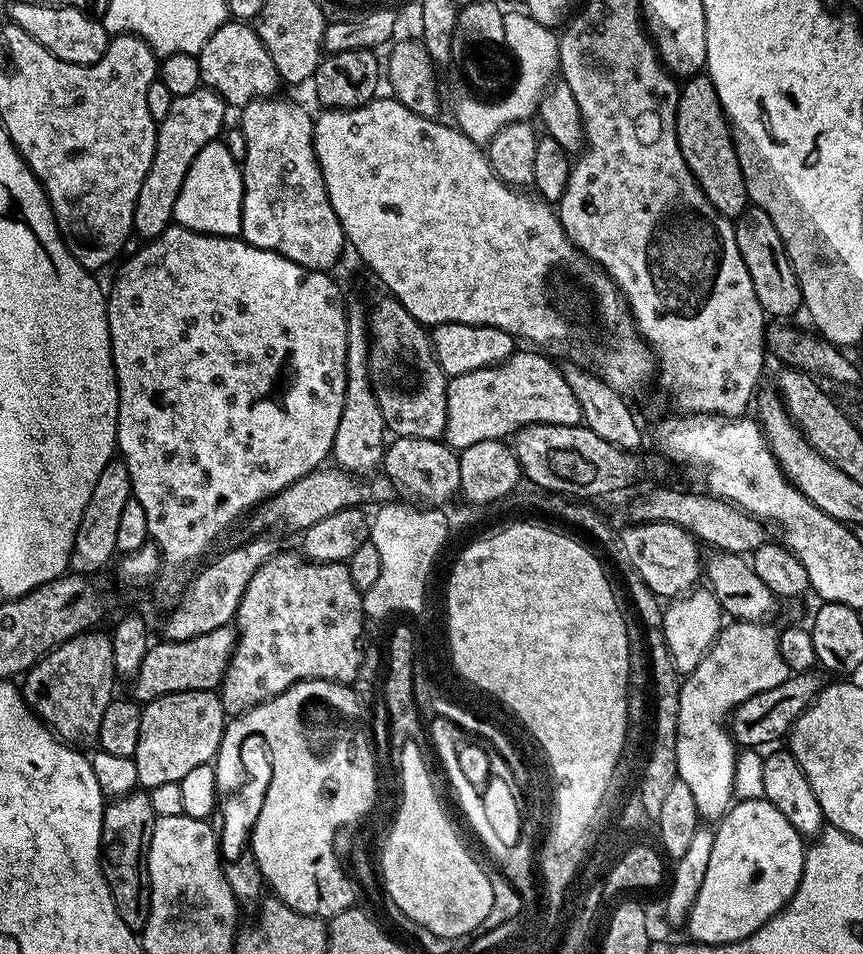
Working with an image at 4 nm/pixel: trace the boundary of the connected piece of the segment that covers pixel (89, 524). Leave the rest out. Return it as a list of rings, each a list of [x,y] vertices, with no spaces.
[[[113,458],[98,474],[98,482],[94,482],[94,494],[90,494],[90,502],[86,502],[86,510],[82,510],[82,522],[78,522],[78,530],[74,534],[74,546],[70,557],[70,568],[76,574],[96,574],[117,555],[118,525],[122,518],[122,510],[126,502],[133,499],[130,474],[126,470],[123,459]]]

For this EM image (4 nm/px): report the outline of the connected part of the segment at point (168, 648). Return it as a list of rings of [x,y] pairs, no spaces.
[[[231,627],[212,630],[201,636],[190,638],[188,641],[174,641],[161,639],[161,644],[153,643],[142,660],[141,668],[134,677],[136,684],[135,699],[147,702],[154,698],[162,698],[166,694],[178,694],[179,692],[210,692],[219,689],[224,682],[224,675],[228,669],[228,663],[232,652],[236,649],[236,634]]]

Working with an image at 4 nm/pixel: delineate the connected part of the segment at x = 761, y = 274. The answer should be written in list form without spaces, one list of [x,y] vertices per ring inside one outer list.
[[[749,206],[742,215],[735,217],[736,241],[742,254],[742,262],[746,262],[746,270],[750,270],[750,282],[754,282],[754,294],[758,294],[758,302],[769,317],[792,316],[801,311],[804,299],[800,293],[800,283],[790,266],[790,258],[782,246],[782,238],[778,230],[774,230],[774,222],[761,208]]]

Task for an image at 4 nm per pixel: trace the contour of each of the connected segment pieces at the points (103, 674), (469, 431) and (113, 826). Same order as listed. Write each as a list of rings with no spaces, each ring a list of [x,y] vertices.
[[[89,630],[87,632],[81,632],[80,635],[70,638],[66,642],[57,644],[47,656],[38,661],[35,666],[28,669],[26,675],[23,677],[24,684],[22,683],[22,691],[24,693],[24,701],[28,703],[28,707],[56,733],[59,739],[67,742],[72,746],[85,746],[84,744],[93,743],[96,740],[96,735],[98,734],[98,726],[102,726],[102,713],[105,712],[106,706],[110,706],[110,702],[114,699],[114,693],[112,692],[116,688],[116,683],[118,683],[118,677],[115,672],[114,666],[114,650],[112,649],[112,637],[111,635],[105,634],[104,636],[100,630]]]
[[[528,351],[532,352],[513,352],[509,360],[503,360],[497,367],[470,370],[470,374],[449,379],[448,414],[453,448],[463,450],[474,446],[474,442],[504,440],[531,424],[577,426],[581,423],[578,398],[574,398],[564,372],[556,369],[543,351]]]
[[[144,790],[128,792],[124,796],[109,799],[104,805],[102,834],[100,835],[100,869],[104,871],[108,889],[114,898],[114,906],[118,910],[118,918],[122,918],[122,922],[126,922],[126,926],[130,926],[133,932],[137,934],[143,933],[146,926],[146,918],[150,914],[148,851],[150,850],[150,838],[154,834],[154,826],[157,819],[154,806],[150,806],[148,792]]]

